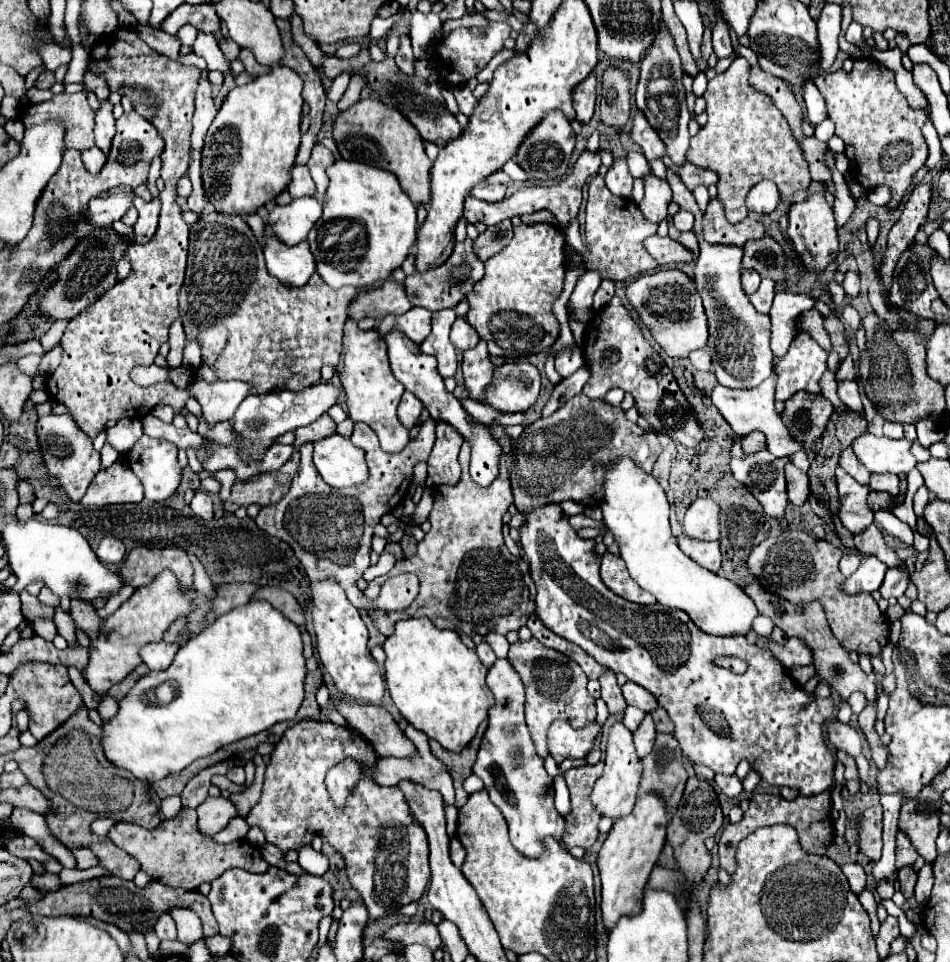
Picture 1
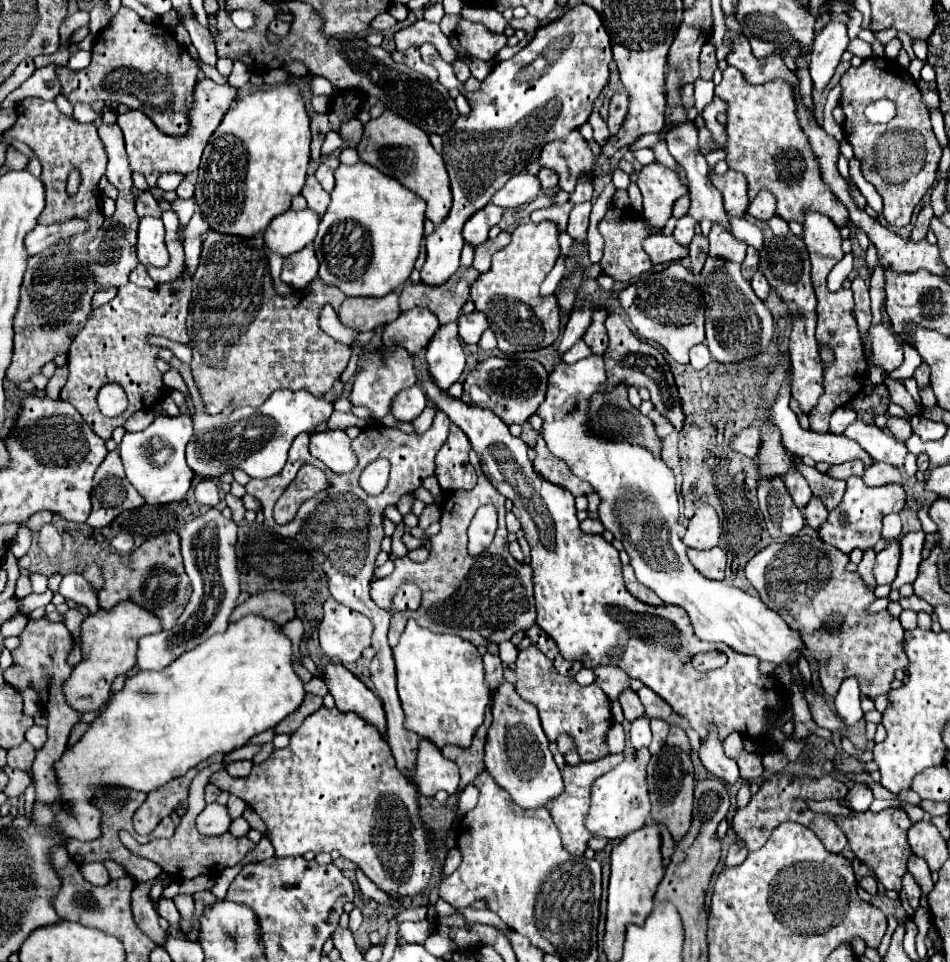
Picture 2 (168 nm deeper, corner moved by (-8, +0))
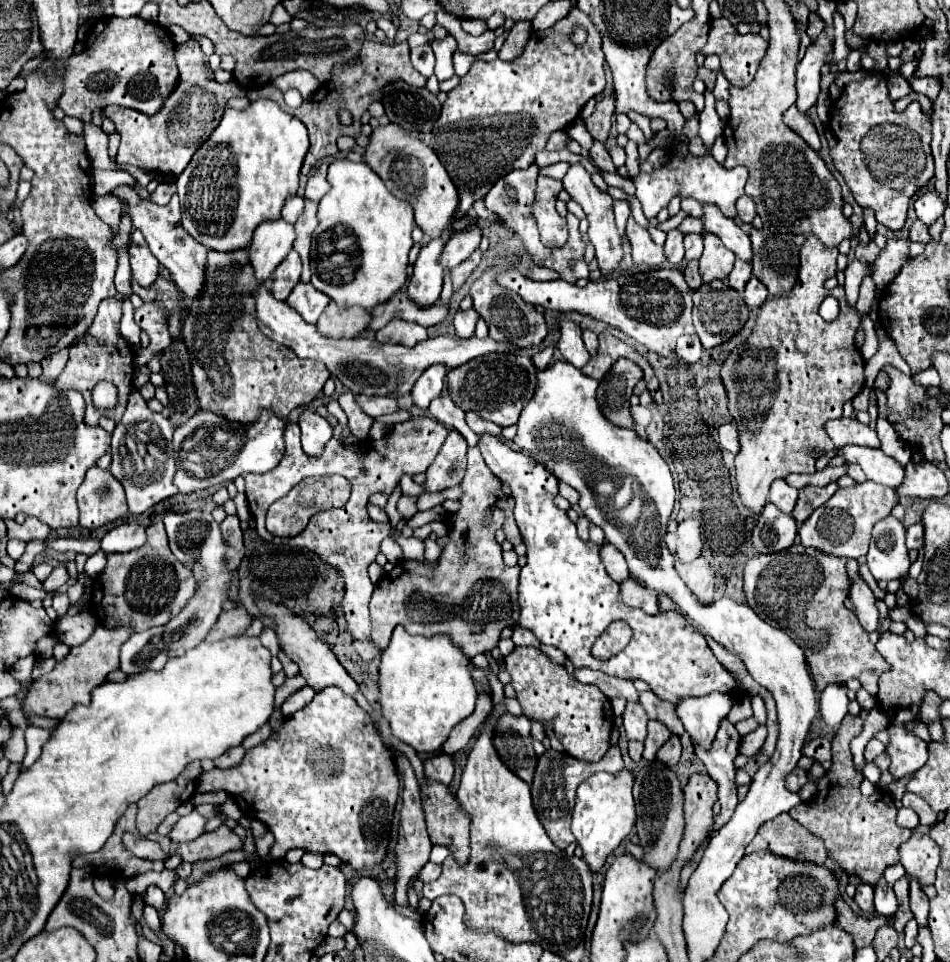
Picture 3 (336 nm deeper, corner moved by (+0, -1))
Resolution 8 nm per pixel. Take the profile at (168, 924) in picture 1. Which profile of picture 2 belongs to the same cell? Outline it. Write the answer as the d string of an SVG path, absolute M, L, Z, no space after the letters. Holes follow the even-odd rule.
M161 899L159 901L159 907L157 907L157 913L163 919L167 919L171 927L177 927L179 925L179 913L177 913L177 909L175 909L175 905L173 905L171 899Z

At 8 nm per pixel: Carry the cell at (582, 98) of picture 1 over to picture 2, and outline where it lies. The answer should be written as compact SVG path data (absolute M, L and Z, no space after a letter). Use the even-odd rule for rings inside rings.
M601 93L593 105L593 113L589 117L589 125L593 127L593 139L599 143L599 145L605 145L605 141L609 139L609 129L607 129L607 123L601 119L599 115L599 109L603 105L603 99L605 99L605 93Z

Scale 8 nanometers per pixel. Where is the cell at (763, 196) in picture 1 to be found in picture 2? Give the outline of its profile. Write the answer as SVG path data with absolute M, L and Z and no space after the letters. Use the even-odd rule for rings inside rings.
M763 189L763 191L759 191L757 197L749 203L747 213L753 215L753 217L757 217L757 219L769 221L771 217L775 217L775 207L777 207L775 195L773 195L769 189Z

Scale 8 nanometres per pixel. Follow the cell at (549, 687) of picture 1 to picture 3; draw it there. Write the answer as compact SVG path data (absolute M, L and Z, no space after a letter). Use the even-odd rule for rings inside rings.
M531 646L515 648L509 656L505 656L505 666L507 666L507 672L511 674L511 686L515 688L517 700L519 700L521 708L525 710L525 714L529 718L537 718L539 722L553 720L555 736L561 740L561 744L569 756L583 760L583 762L597 762L603 758L603 754L611 746L609 738L611 738L615 716L613 716L613 708L611 708L609 698L597 686L581 684L561 664L551 662L547 654L543 654L539 648L531 648Z

